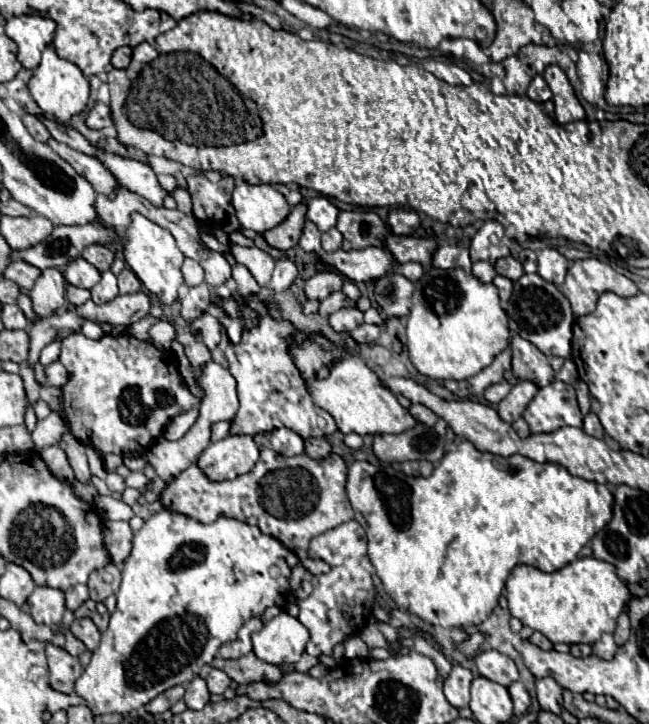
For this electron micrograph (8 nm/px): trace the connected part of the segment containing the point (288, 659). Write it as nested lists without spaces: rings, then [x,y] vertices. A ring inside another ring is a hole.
[[[281,611],[275,619],[267,621],[261,631],[253,633],[251,639],[253,651],[261,661],[281,665],[297,663],[301,659],[309,633],[299,619]]]

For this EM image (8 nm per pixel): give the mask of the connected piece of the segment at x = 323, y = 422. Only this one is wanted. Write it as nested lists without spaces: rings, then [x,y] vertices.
[[[265,315],[255,329],[243,331],[239,345],[227,347],[225,357],[229,361],[229,371],[237,381],[237,395],[241,403],[237,415],[233,417],[233,435],[257,435],[271,431],[273,427],[293,429],[303,439],[327,437],[335,433],[337,425],[333,417],[311,401],[305,381],[301,379],[301,373],[297,371],[293,357],[287,351],[291,339],[301,341],[303,337],[305,333],[299,333],[289,321]]]

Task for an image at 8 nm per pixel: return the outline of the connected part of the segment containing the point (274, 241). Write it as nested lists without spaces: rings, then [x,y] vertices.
[[[303,203],[293,207],[289,217],[281,225],[277,225],[277,227],[273,227],[273,229],[263,233],[265,241],[273,249],[279,249],[279,251],[287,251],[287,249],[295,247],[299,243],[299,237],[301,237],[301,231],[303,231],[305,211],[307,211],[307,207]]]

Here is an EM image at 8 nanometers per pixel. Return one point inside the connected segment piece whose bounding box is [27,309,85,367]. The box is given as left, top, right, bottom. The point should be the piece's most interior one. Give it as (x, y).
(42, 332)

